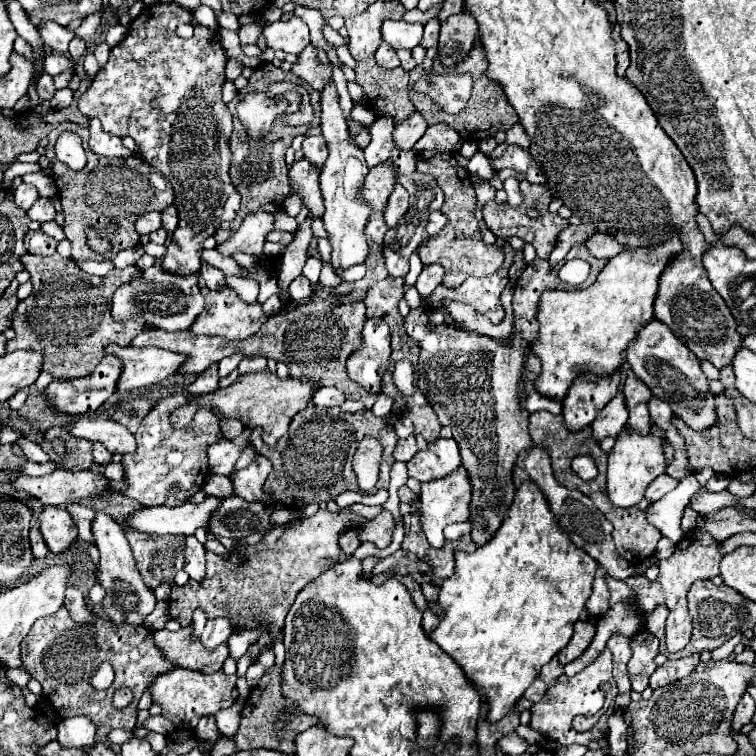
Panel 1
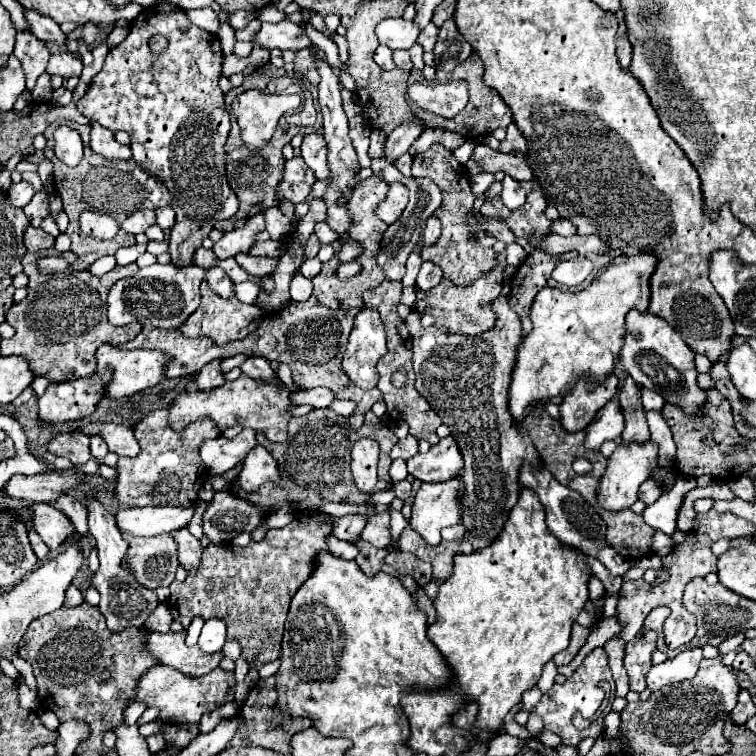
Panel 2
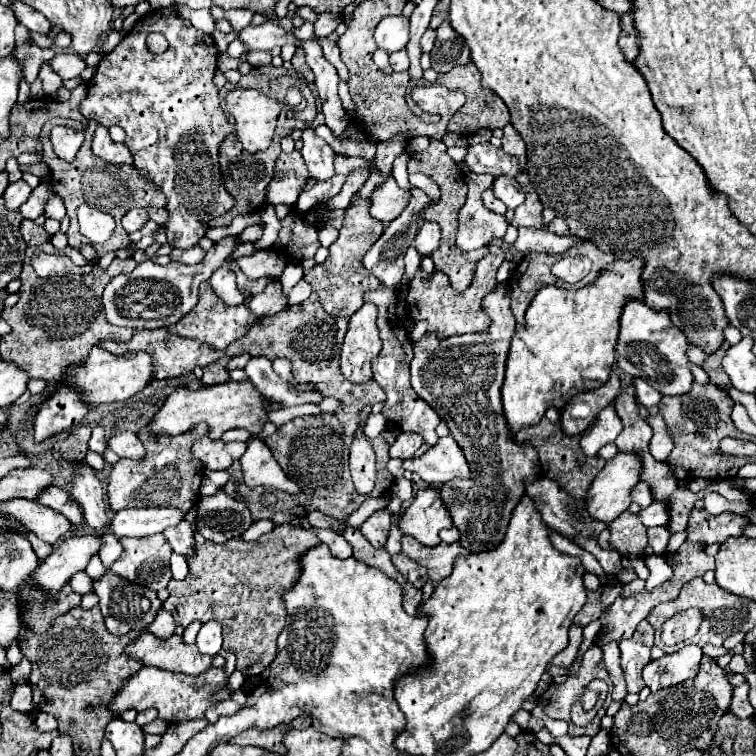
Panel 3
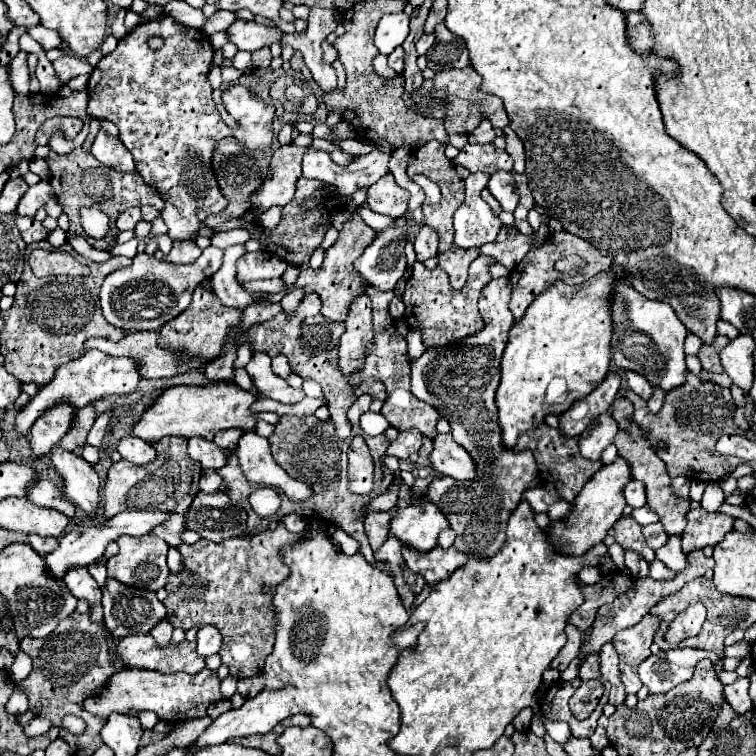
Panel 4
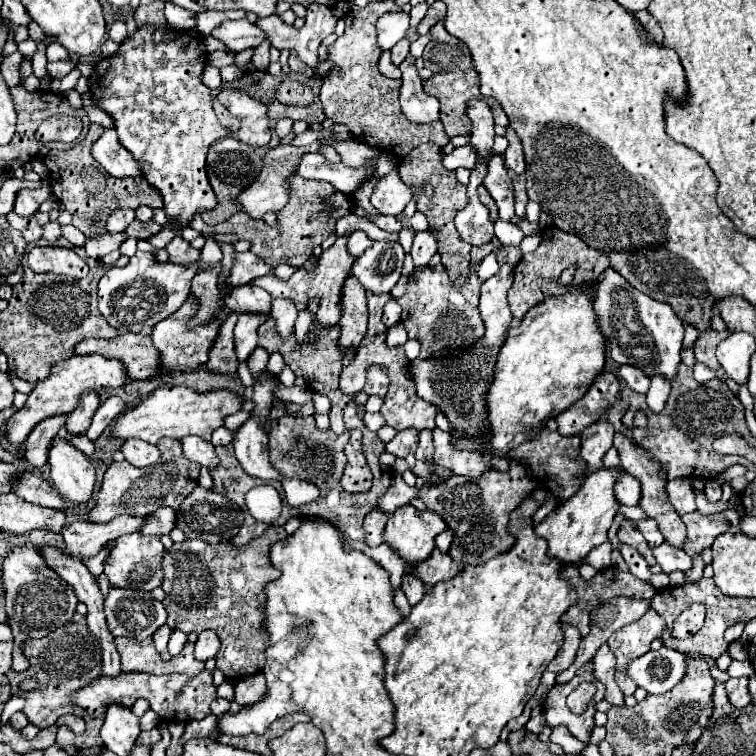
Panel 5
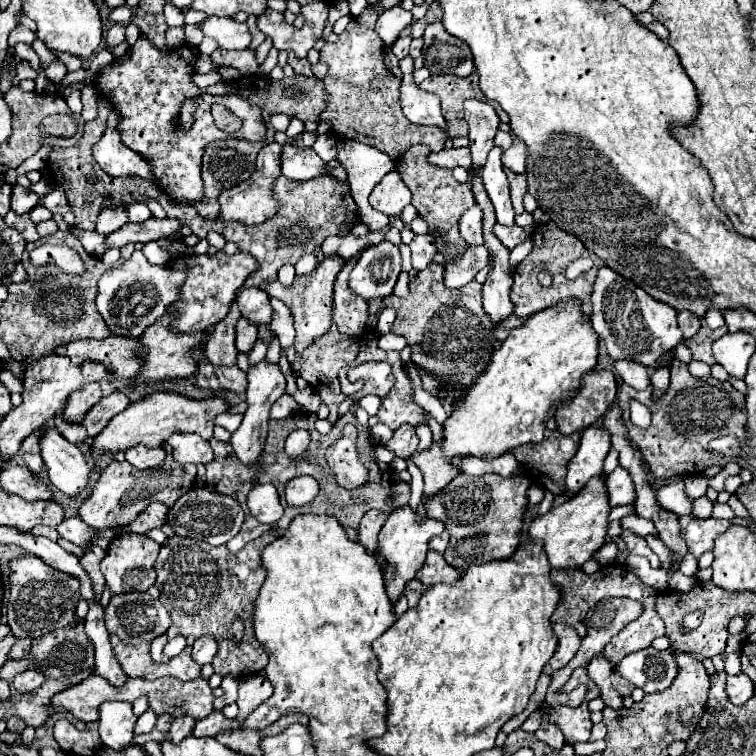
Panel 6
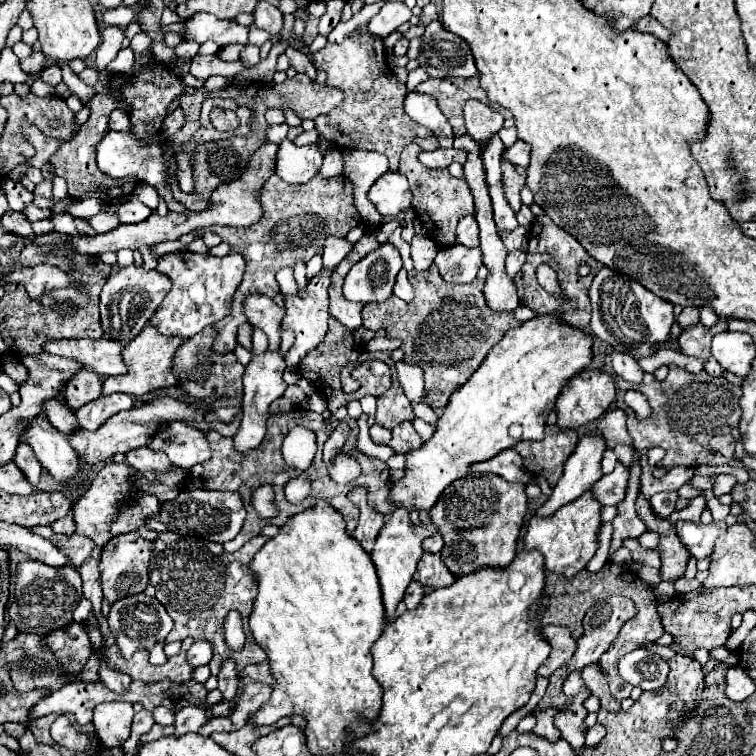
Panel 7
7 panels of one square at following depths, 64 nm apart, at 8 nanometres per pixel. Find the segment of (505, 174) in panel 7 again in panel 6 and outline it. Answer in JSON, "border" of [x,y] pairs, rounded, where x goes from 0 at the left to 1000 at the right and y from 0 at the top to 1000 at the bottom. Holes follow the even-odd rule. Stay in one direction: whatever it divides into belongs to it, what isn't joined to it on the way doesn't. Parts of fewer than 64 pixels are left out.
{"border":[[[667,222],[667,228],[669,228],[672,241],[675,241],[675,259],[677,259],[680,280],[683,280],[683,283],[690,283],[690,280],[693,280],[690,259],[696,257],[696,230],[683,230],[683,228],[677,228],[675,222]]]}

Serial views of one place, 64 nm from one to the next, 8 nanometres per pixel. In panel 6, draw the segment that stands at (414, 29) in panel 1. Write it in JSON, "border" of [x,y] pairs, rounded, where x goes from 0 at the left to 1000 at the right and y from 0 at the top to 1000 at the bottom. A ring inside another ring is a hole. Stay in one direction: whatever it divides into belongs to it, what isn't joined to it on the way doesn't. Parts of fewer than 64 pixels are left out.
{"border":[[[526,5],[526,8],[519,8],[519,11],[508,13],[508,16],[500,21],[495,40],[497,40],[497,45],[505,50],[505,56],[508,56],[511,61],[519,61],[519,58],[526,53],[529,42],[532,42],[542,29],[545,29],[545,16],[534,13],[534,11]]]}

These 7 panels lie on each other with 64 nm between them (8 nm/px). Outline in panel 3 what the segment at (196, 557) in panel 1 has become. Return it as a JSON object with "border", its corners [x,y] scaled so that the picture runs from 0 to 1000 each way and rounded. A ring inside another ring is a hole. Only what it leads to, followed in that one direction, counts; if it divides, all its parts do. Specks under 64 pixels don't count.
{"border":[[[238,688],[235,696],[228,696],[214,704],[220,714],[225,717],[228,728],[243,735],[251,735],[257,730],[257,701],[246,688]]]}

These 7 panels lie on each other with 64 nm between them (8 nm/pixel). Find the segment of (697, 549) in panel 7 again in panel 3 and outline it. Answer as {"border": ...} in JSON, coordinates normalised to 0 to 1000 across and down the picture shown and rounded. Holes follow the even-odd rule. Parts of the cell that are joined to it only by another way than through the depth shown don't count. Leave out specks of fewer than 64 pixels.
{"border":[[[915,675],[907,714],[910,717],[931,717],[931,720],[952,720],[966,709],[979,709],[987,688],[968,677],[955,677],[950,683],[937,680],[934,675]]]}

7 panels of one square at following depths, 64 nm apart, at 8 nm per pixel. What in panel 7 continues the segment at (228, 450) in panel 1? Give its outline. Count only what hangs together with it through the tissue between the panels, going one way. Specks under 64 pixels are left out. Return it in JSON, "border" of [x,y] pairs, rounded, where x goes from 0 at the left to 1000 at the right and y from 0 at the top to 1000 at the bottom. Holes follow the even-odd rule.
{"border":[[[225,558],[222,563],[212,563],[212,569],[206,569],[201,577],[201,585],[196,585],[196,593],[220,598],[225,611],[243,622],[278,606],[278,587],[272,577],[243,558]]]}

